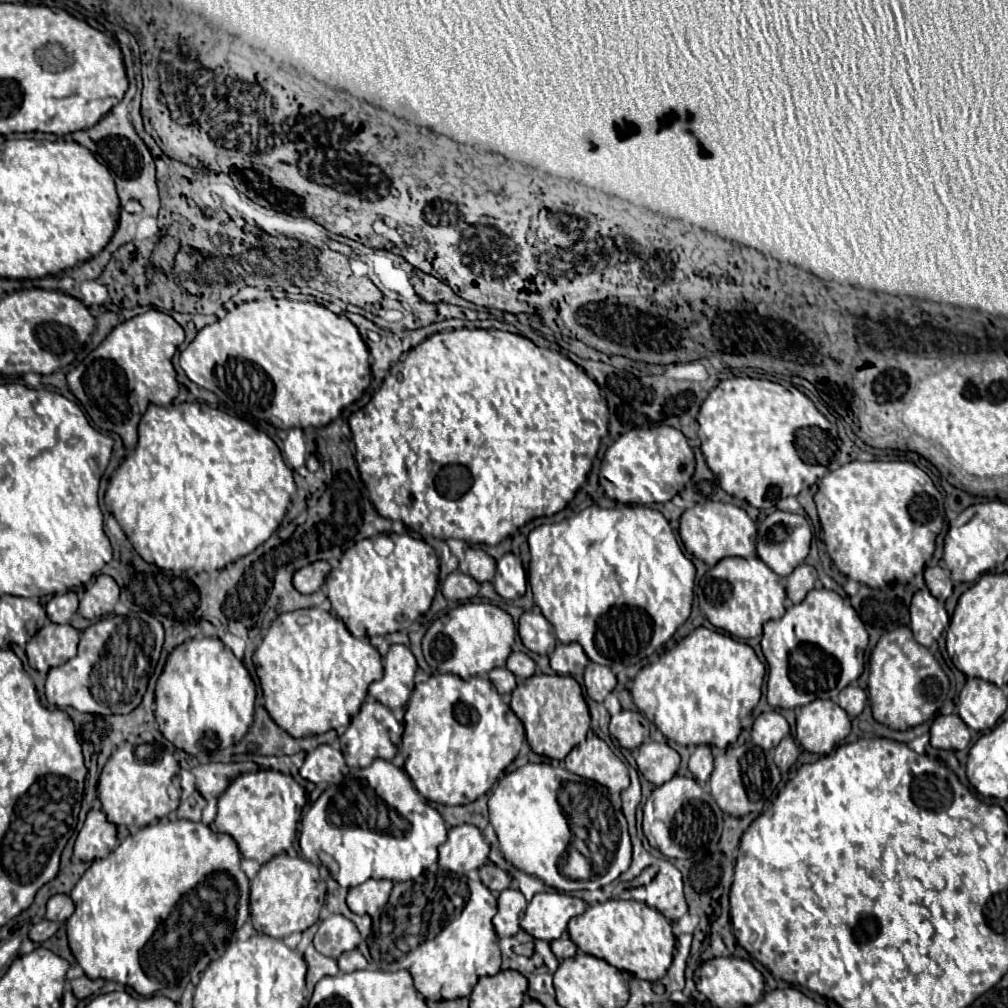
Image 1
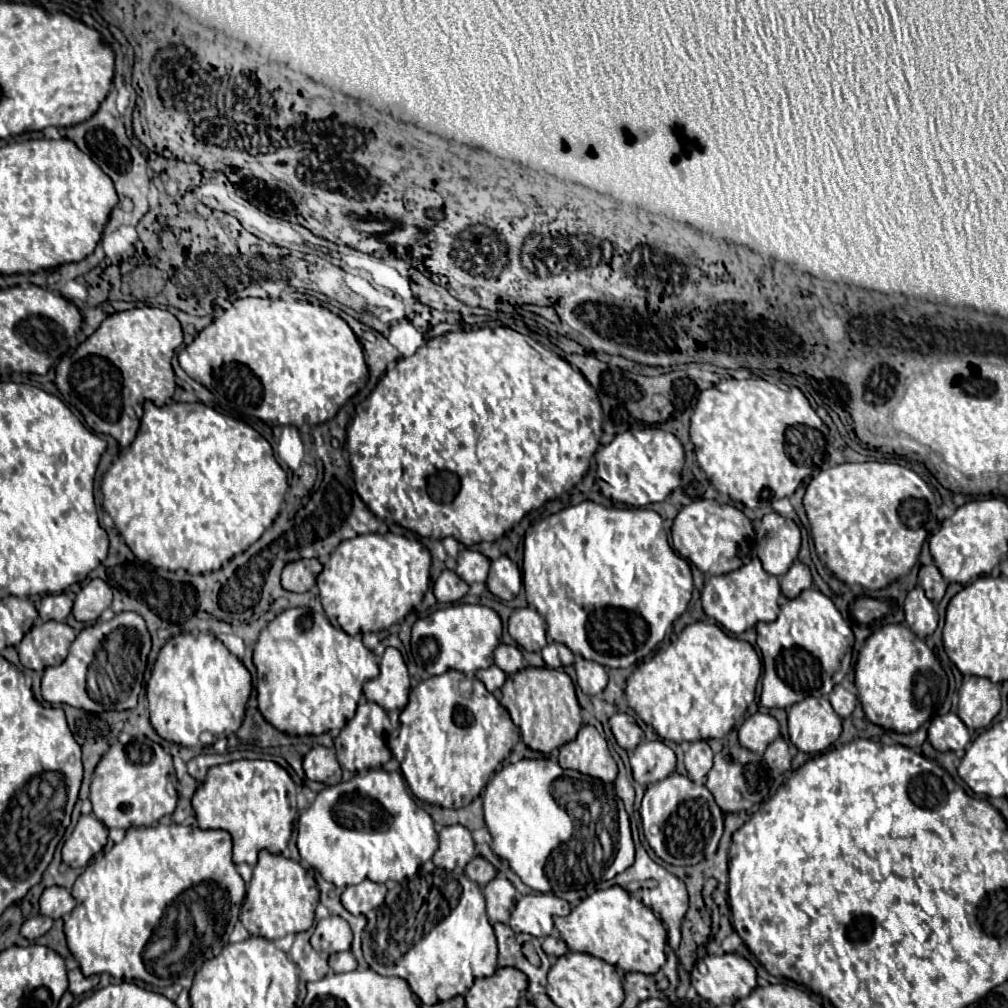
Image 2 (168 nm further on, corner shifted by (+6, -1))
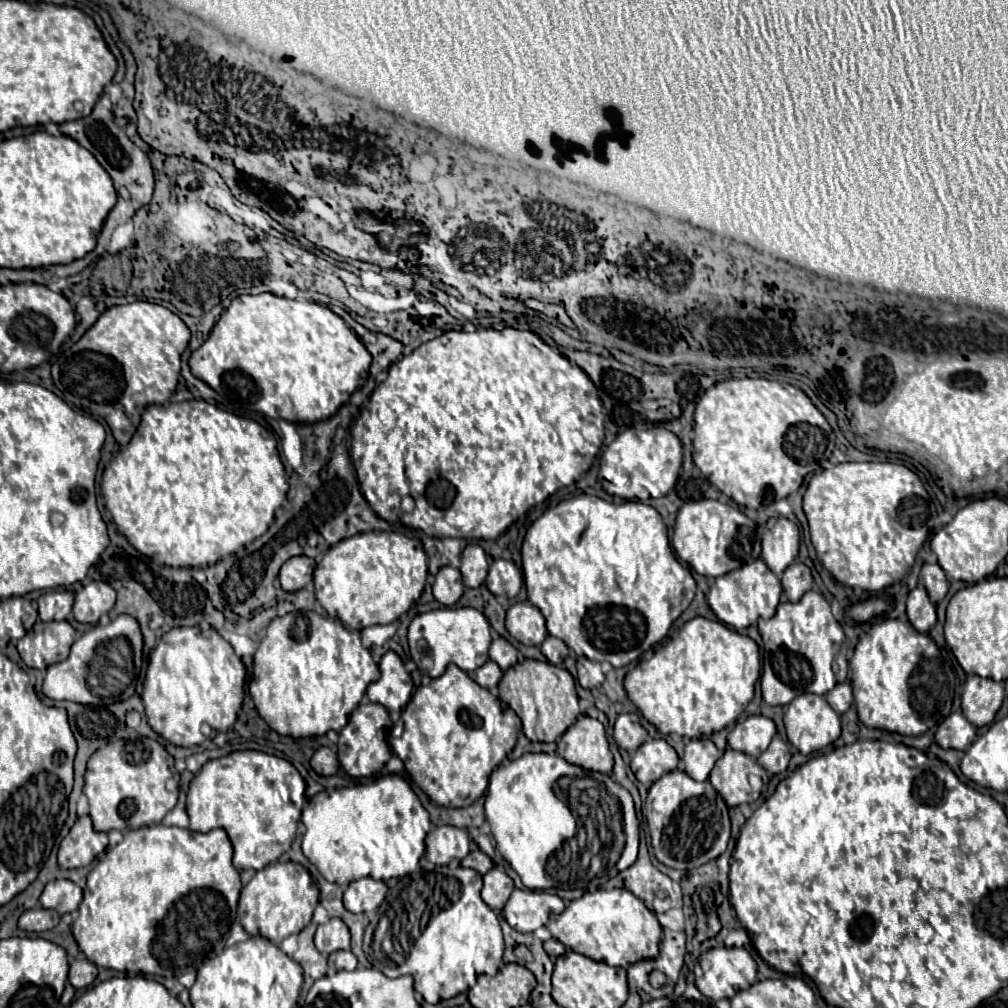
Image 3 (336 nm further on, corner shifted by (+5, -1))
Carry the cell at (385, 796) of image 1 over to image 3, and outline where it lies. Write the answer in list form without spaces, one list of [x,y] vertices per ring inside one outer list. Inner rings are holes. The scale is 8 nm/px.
[[[398,775],[378,777],[364,785],[322,791],[304,807],[302,823],[306,827],[306,833],[301,848],[306,859],[312,865],[316,865],[316,869],[322,873],[326,881],[338,885],[348,885],[366,875],[380,881],[388,881],[392,877],[402,877],[408,875],[410,871],[416,871],[420,857],[424,855],[426,849],[424,837],[430,829],[428,811],[422,807],[412,787]]]

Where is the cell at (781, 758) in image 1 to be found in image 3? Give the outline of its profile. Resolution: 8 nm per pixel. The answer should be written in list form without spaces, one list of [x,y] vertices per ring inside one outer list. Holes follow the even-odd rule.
[[[776,735],[770,743],[770,747],[758,757],[758,763],[770,773],[770,775],[778,775],[784,773],[790,761],[790,749],[788,745]]]

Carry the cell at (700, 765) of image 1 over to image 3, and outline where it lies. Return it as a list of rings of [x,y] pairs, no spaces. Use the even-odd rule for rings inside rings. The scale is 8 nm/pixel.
[[[692,739],[684,749],[684,771],[694,781],[706,781],[718,757],[720,751],[710,739]]]

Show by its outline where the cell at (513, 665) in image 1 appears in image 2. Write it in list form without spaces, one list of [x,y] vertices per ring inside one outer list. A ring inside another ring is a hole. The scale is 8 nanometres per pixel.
[[[503,643],[495,651],[495,665],[499,669],[503,669],[507,675],[513,675],[513,673],[517,673],[517,671],[521,671],[525,667],[519,647],[503,645]]]

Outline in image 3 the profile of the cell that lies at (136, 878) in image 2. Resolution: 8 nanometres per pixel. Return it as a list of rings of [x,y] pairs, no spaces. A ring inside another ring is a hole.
[[[152,825],[106,833],[108,853],[94,863],[84,899],[78,907],[78,917],[72,923],[72,933],[80,951],[98,967],[108,967],[122,973],[162,975],[174,977],[186,971],[196,971],[198,965],[214,951],[222,953],[230,925],[236,921],[236,907],[240,897],[240,873],[232,865],[232,843],[224,829],[198,833],[180,827]]]

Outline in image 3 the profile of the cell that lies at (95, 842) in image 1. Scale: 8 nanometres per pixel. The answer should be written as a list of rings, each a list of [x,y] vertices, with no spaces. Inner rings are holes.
[[[88,815],[78,817],[70,833],[62,839],[58,849],[58,865],[64,869],[76,869],[86,867],[92,863],[92,859],[102,853],[108,845],[106,833],[98,833],[92,827],[92,821]]]

